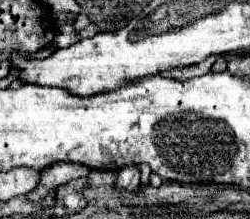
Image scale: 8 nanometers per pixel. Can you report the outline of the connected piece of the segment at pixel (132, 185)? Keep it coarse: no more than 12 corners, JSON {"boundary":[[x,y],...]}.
{"boundary":[[139,169],[117,171],[115,187],[125,191],[139,189]]}

